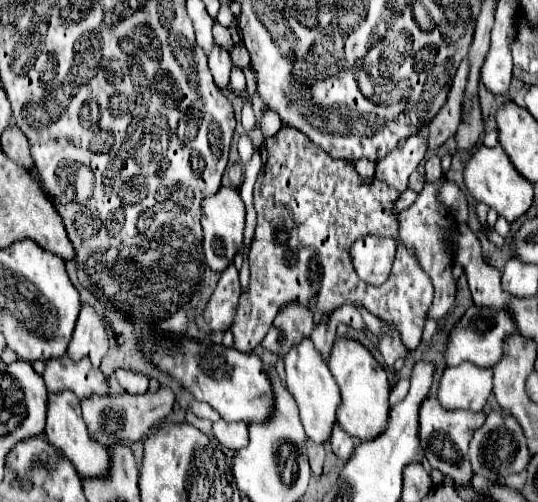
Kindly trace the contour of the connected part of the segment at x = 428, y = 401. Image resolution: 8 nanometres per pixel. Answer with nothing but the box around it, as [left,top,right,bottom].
[419,396,485,484]

